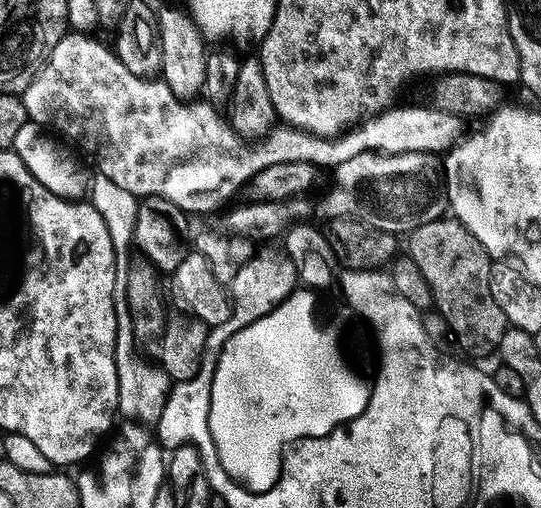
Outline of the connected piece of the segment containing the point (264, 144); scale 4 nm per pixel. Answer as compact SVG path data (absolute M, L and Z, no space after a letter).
M69 32L63 40L59 40L59 44L55 44L55 52L51 52L51 56L45 61L45 67L37 73L35 80L31 80L31 84L25 90L23 101L25 110L29 114L29 121L37 122L38 125L44 128L49 128L53 125L58 135L62 139L70 138L74 142L74 147L82 146L87 153L93 154L93 158L97 161L97 174L100 177L114 181L121 188L125 188L127 192L136 195L138 199L144 200L146 198L161 198L164 202L171 203L178 211L186 210L189 214L209 214L212 210L220 211L221 205L224 202L232 203L237 193L240 192L241 186L248 187L252 183L253 177L259 172L263 172L263 168L271 168L273 164L291 164L292 162L309 162L312 166L318 168L335 168L339 164L343 164L343 160L352 160L360 154L402 154L403 152L423 152L424 154L440 155L442 152L448 151L450 146L457 145L459 139L462 137L463 126L462 119L451 112L443 112L437 110L431 104L425 106L400 106L394 105L388 110L383 110L374 113L372 116L364 119L360 124L348 129L343 134L336 136L328 136L329 138L321 138L320 133L309 134L304 128L298 128L293 124L277 124L264 136L256 140L246 140L240 134L233 130L228 121L224 117L217 115L218 107L210 104L204 100L186 100L177 98L175 92L171 92L171 88L164 80L158 80L156 77L140 78L131 72L127 72L127 68L123 68L123 64L118 60L116 53L112 49L109 50L101 42L96 42L95 39L89 38L88 33L85 32Z

